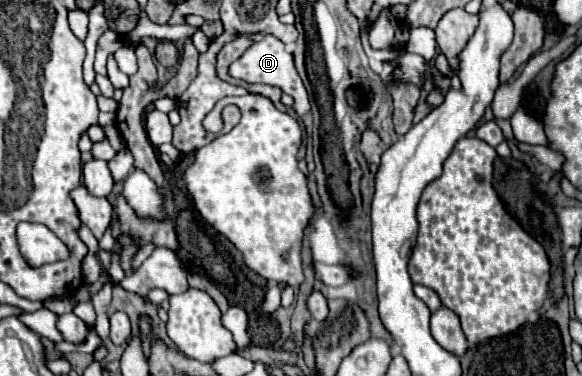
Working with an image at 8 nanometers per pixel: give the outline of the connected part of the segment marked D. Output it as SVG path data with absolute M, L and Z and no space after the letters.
M265 36L261 42L255 42L235 64L231 64L229 74L233 78L245 80L245 82L257 82L257 84L273 84L279 86L285 94L295 98L295 110L299 116L311 112L311 104L309 104L309 94L305 90L303 80L299 78L295 64L293 64L293 56L285 50L285 44L281 40L277 40L275 36Z

